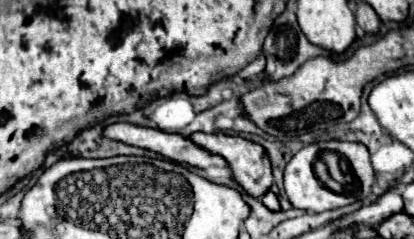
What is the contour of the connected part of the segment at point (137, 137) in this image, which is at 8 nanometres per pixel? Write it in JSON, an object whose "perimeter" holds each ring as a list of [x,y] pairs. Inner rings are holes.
{"perimeter":[[[114,123],[104,129],[104,135],[110,139],[116,139],[116,141],[134,145],[134,147],[142,147],[142,149],[160,153],[174,163],[188,163],[198,169],[208,169],[212,165],[228,167],[224,157],[208,153],[206,149],[200,149],[190,137],[184,137],[178,133],[166,133],[160,129],[138,127],[132,123]]]}

